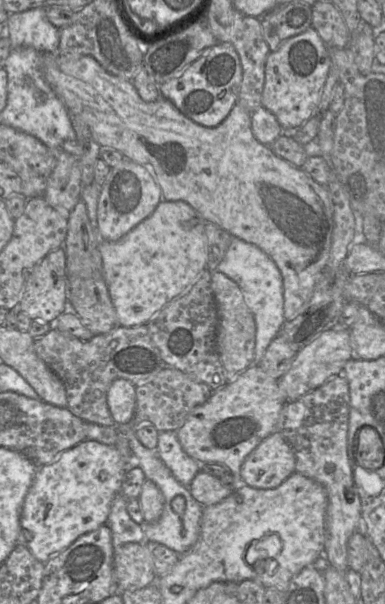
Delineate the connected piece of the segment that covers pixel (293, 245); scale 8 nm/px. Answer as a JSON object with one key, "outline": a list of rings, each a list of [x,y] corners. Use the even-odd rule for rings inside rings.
{"outline":[[[44,53],[43,73],[48,84],[68,109],[69,115],[73,114],[80,116],[84,123],[89,127],[94,140],[101,147],[109,147],[118,150],[126,159],[145,166],[152,172],[156,182],[161,188],[162,200],[186,202],[197,211],[205,221],[218,225],[230,233],[232,237],[237,237],[247,243],[257,246],[276,263],[283,278],[284,318],[286,321],[292,320],[306,307],[315,285],[326,269],[330,258],[334,228],[331,198],[327,186],[317,183],[302,168],[275,155],[269,146],[260,143],[254,137],[251,129],[252,113],[249,113],[237,102],[228,116],[218,126],[205,127],[199,125],[183,115],[170,101],[164,98],[159,98],[157,101],[150,103],[143,101],[131,81],[109,74],[91,56],[59,56],[58,53]]]}

